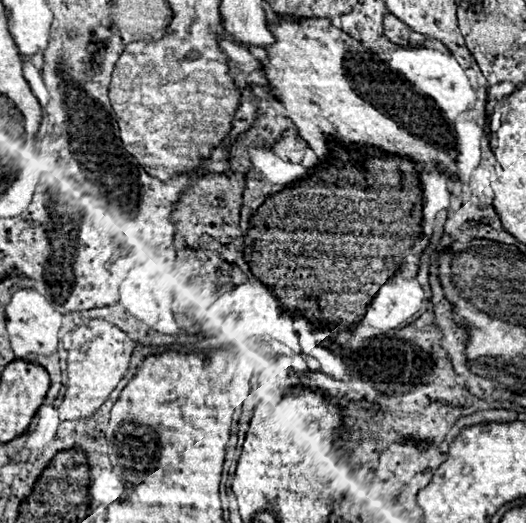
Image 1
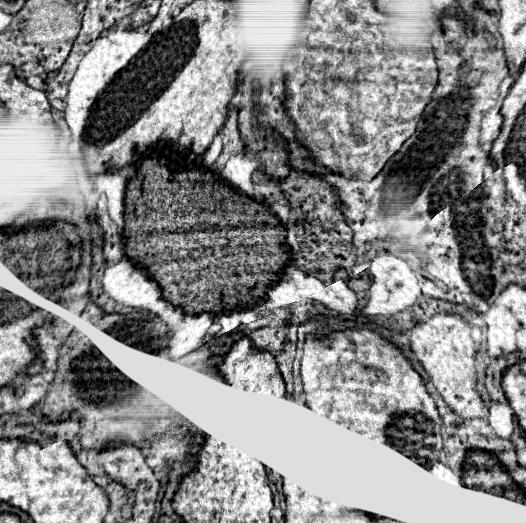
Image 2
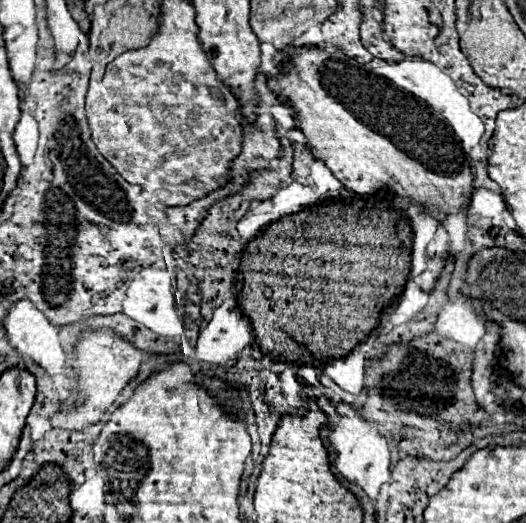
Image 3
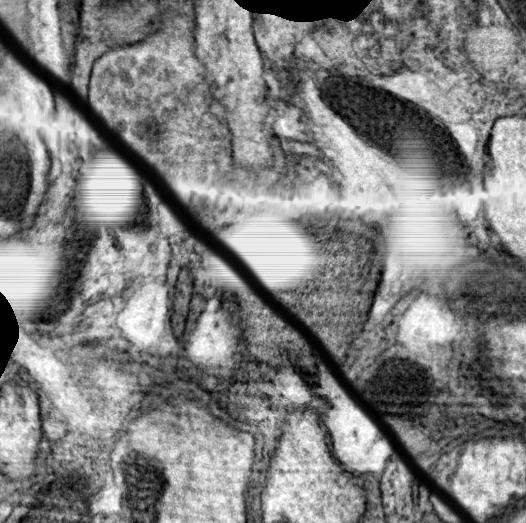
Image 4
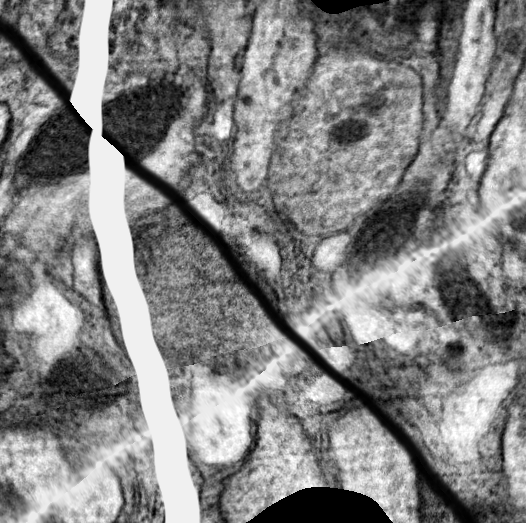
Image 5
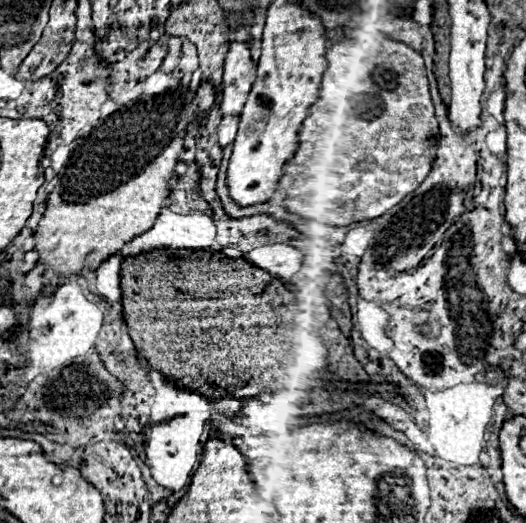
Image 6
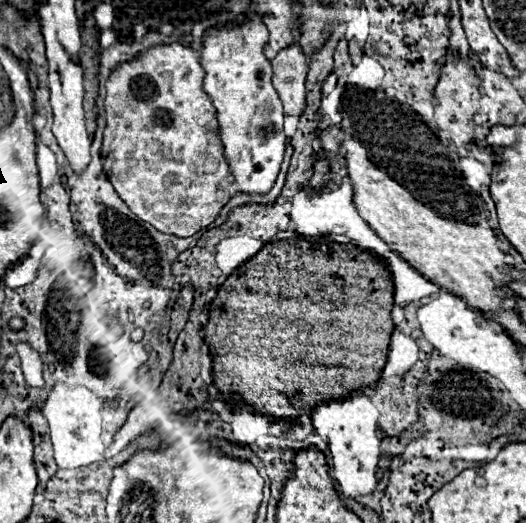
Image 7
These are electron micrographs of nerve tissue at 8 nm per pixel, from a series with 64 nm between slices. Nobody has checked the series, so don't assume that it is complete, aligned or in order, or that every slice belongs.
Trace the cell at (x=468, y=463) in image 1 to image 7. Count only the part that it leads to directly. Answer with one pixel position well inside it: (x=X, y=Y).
(x=472, y=514)

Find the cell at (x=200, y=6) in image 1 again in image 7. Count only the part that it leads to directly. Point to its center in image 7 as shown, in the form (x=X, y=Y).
(x=159, y=145)

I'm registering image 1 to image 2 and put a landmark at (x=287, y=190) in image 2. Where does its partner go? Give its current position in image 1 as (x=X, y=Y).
(x=242, y=200)

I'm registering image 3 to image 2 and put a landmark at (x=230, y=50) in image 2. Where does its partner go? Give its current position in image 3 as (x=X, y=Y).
(x=287, y=90)

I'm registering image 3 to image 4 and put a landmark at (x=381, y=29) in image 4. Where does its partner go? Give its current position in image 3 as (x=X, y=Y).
(x=382, y=17)

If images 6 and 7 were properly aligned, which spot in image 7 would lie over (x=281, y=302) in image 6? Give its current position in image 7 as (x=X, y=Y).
(x=227, y=293)

